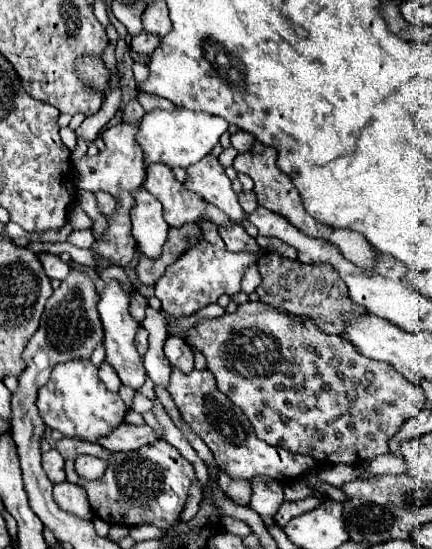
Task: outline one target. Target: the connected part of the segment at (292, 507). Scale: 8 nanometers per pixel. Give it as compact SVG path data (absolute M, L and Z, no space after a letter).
M303 498L303 500L297 500L297 502L283 502L281 504L281 508L277 510L277 514L275 514L275 522L283 528L293 516L299 516L299 514L305 514L305 512L309 512L309 510L313 510L313 508L317 508L317 506L321 506L323 504L323 500L319 500L319 498Z

